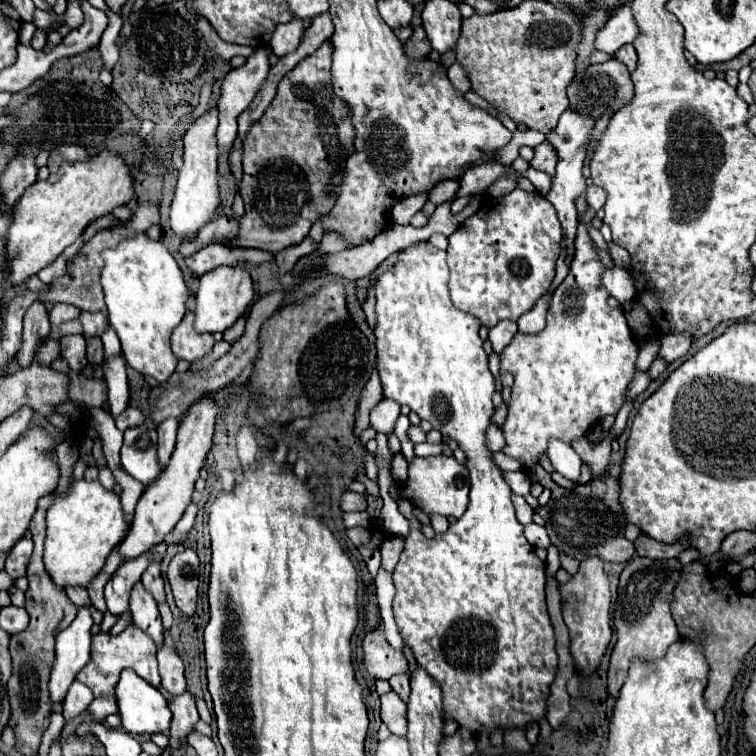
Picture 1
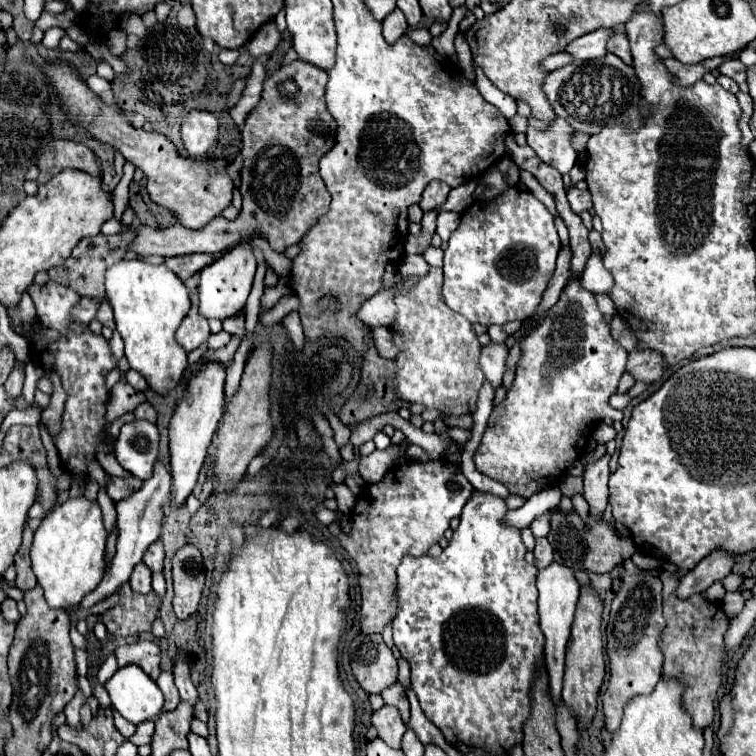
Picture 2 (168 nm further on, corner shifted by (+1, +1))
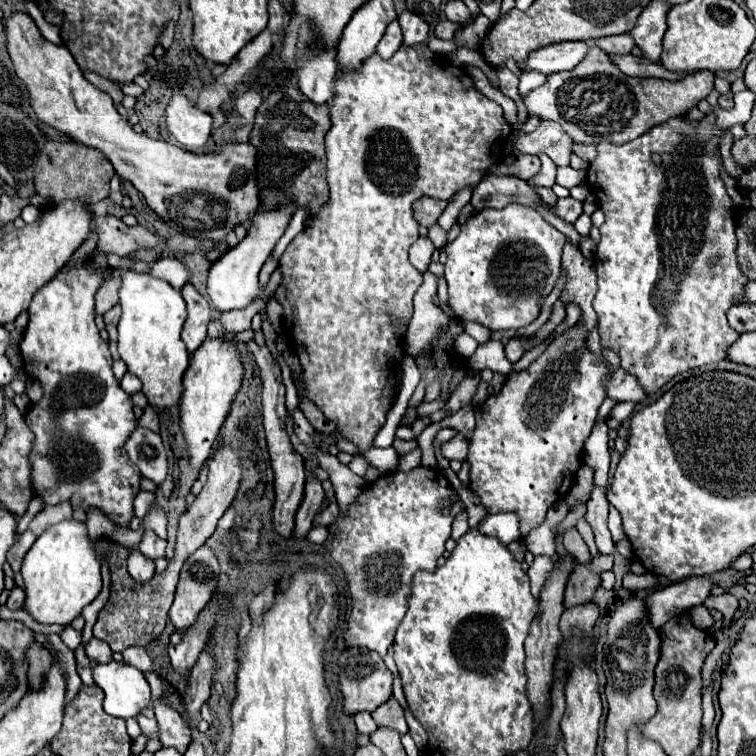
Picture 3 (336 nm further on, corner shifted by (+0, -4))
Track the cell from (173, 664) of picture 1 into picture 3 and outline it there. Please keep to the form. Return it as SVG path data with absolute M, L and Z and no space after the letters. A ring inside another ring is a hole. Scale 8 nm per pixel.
M156 700L154 702L154 714L158 720L158 730L160 730L158 738L160 738L162 746L172 746L184 754L188 744L192 742L192 736L190 736L188 724L182 720L178 710L172 708L170 704Z

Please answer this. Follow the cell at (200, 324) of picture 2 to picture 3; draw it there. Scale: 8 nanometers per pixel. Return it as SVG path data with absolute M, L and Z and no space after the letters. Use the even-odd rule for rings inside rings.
M190 282L184 284L180 294L186 302L186 312L188 312L188 318L182 328L182 340L188 352L192 354L206 340L206 328L208 328L212 314L210 314L208 300Z

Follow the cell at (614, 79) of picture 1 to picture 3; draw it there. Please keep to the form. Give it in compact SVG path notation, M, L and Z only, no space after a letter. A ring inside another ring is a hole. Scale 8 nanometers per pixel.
M590 44L586 58L576 68L550 74L544 86L524 98L524 104L530 114L558 122L568 130L568 136L574 142L598 144L600 140L608 140L612 144L626 144L674 116L684 116L712 92L714 78L715 75L706 70L686 74L676 82L630 78L610 64L608 54L604 54L596 44Z

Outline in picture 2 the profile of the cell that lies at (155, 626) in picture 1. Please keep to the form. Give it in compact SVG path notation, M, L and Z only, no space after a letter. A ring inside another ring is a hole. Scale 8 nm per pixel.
M139 563L131 577L129 577L129 585L135 593L141 593L141 595L147 595L151 591L151 571L149 567L145 567L145 563Z

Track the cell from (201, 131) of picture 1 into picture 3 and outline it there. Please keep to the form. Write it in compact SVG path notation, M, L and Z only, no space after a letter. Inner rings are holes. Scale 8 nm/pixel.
M172 96L166 108L166 126L182 148L198 152L210 138L212 116L198 110L186 96Z

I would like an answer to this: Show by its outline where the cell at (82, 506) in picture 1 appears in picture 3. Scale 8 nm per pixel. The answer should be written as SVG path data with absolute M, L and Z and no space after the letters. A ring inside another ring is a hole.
M66 520L48 528L22 560L24 578L24 610L40 624L60 624L68 626L82 608L88 606L102 590L100 562L96 558L94 546L88 540L86 524L76 520Z

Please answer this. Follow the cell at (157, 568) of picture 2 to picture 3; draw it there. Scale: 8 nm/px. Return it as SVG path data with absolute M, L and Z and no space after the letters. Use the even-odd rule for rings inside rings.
M144 530L142 534L142 542L138 544L138 550L150 558L150 560L156 560L160 556L164 556L164 550L166 550L166 540L158 538L152 530Z

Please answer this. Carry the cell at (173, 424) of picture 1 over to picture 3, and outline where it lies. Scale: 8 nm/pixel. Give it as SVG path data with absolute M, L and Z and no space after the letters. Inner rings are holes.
M152 506L150 514L142 520L142 528L150 528L154 530L160 538L167 539L167 518L164 516L164 512L160 510L160 506Z

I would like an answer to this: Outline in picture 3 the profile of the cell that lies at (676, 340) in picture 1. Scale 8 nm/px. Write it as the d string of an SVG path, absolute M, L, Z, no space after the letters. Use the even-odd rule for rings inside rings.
M618 368L606 382L606 396L616 402L638 404L646 398L646 392L642 392L642 388L638 388L638 382L628 372L622 372L622 368Z

